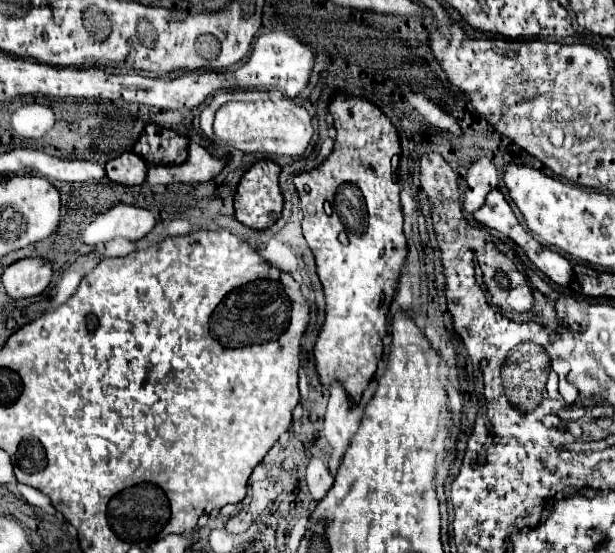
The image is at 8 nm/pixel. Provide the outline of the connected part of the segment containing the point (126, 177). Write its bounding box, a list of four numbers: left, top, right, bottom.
[106,153,148,185]

